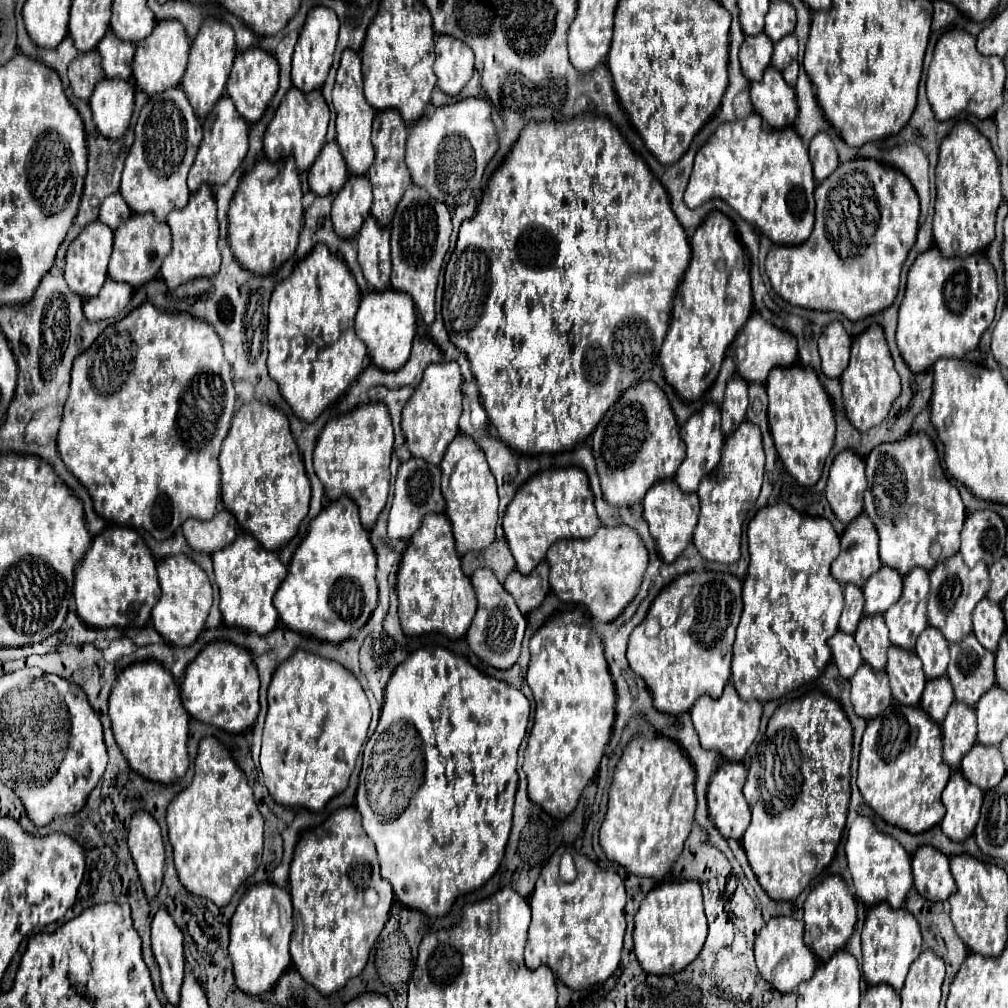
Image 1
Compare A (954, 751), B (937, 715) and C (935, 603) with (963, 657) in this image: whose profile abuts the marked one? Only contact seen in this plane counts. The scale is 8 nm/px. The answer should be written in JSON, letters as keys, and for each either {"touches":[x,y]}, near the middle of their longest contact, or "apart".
{"A":{"touches":[964,703]},"B":{"touches":[951,686]},"C":{"touches":[961,639]}}

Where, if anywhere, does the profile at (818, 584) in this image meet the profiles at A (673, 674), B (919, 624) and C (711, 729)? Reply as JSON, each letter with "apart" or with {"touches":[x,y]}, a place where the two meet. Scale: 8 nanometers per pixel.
{"A":{"touches":[740,617]},"B":"apart","C":{"touches":[736,689]}}

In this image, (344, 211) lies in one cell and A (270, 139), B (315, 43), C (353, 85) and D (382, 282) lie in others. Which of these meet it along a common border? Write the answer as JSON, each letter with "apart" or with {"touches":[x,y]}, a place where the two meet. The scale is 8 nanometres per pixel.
{"A":"apart","B":"apart","C":{"touches":[357,175]},"D":{"touches":[362,225]}}

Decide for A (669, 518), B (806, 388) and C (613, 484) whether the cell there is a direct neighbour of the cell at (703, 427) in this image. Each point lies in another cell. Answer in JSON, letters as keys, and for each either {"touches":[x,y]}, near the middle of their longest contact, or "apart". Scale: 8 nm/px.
{"A":{"touches":[681,489]},"B":"apart","C":{"touches":[685,451]}}

